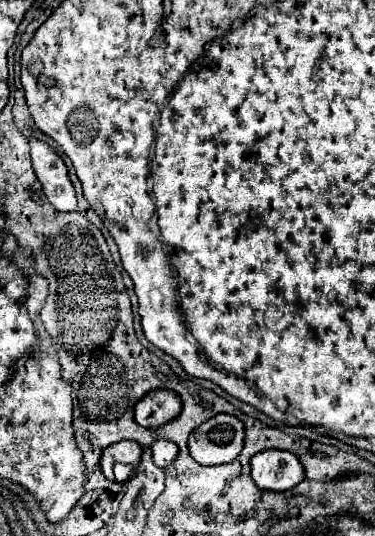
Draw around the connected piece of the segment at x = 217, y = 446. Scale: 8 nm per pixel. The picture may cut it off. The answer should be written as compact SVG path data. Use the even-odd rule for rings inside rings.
M216 414L190 434L192 458L204 466L232 462L242 452L244 428L244 422L232 414Z

